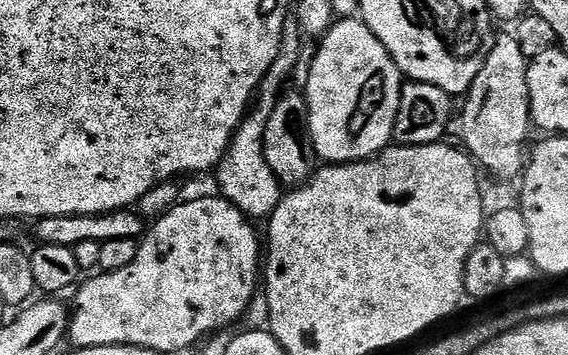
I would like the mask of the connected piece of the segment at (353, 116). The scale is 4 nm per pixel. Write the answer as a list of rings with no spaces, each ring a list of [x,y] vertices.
[[[359,18],[333,21],[308,66],[308,134],[324,164],[367,162],[393,145],[402,75],[386,48]]]

